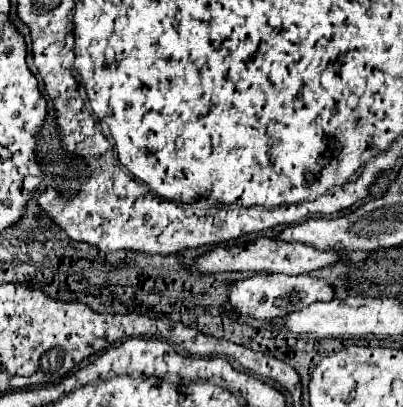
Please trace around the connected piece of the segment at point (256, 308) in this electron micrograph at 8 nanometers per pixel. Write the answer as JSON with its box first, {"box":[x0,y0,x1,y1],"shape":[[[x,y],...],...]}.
{"box":[228,274,334,320],"shape":[[[258,274],[246,280],[238,280],[228,288],[228,300],[230,306],[250,318],[258,320],[270,320],[276,316],[286,316],[298,308],[304,308],[312,302],[326,302],[334,296],[332,286],[328,282],[312,278],[308,274],[304,276],[286,276],[286,274]]]}

